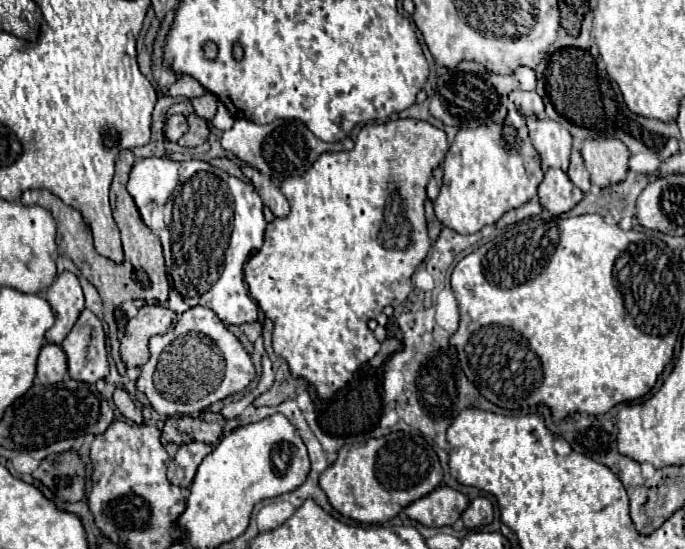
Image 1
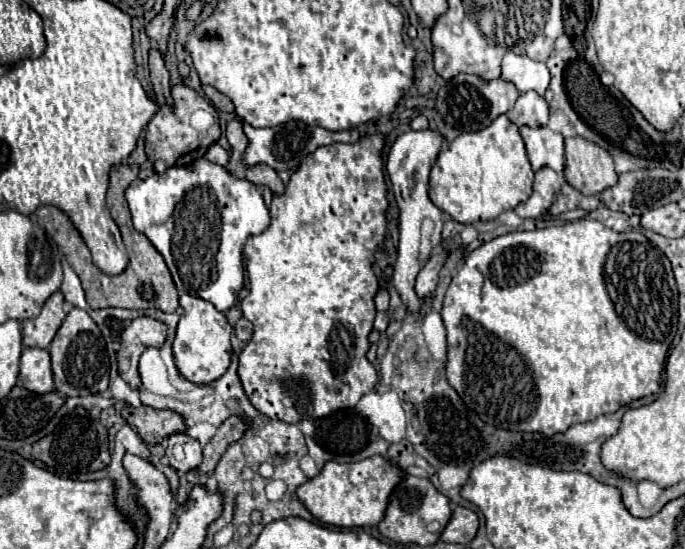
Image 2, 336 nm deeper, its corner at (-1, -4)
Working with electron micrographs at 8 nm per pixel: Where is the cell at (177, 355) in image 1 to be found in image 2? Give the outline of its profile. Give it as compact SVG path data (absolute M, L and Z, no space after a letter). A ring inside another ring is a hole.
M183 294L179 302L185 312L179 320L175 342L173 342L173 356L175 356L177 368L187 380L195 384L209 384L219 376L223 376L225 370L229 368L233 328L227 322L223 312L219 312L213 304L209 304L207 300L201 300L199 296Z

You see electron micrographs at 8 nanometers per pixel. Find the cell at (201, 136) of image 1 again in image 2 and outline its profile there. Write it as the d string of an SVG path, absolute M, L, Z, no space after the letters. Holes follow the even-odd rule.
M157 48L149 50L149 76L151 76L151 84L153 84L153 92L157 96L159 104L173 104L171 98L171 82L169 82L169 70L165 68L163 56Z

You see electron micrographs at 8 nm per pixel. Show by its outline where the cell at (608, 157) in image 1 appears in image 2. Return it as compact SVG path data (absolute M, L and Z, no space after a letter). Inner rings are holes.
M581 136L565 138L565 178L567 182L577 188L581 194L601 194L605 188L617 184L617 174L613 168L613 158L607 150L593 144L591 140L585 140Z

